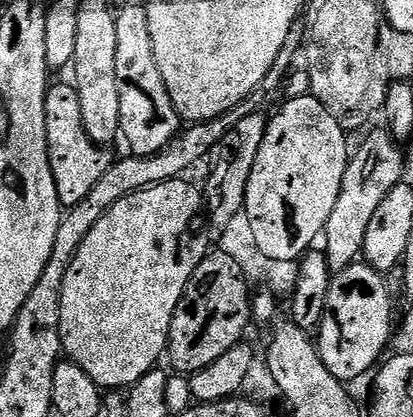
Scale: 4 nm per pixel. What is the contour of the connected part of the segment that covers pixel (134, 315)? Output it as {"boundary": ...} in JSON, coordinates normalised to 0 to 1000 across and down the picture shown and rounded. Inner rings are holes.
{"boundary":[[[443,424],[412,429],[283,482],[215,549],[215,568],[196,578],[196,597],[186,597],[186,616],[177,616],[167,655],[157,655],[157,683],[148,693],[153,851],[206,885],[242,933],[315,933],[351,894],[387,878],[385,859],[397,859],[419,751],[448,703],[448,683],[458,683],[477,635],[506,607],[499,561],[479,564],[462,547],[494,504],[496,468],[453,434]]]}

